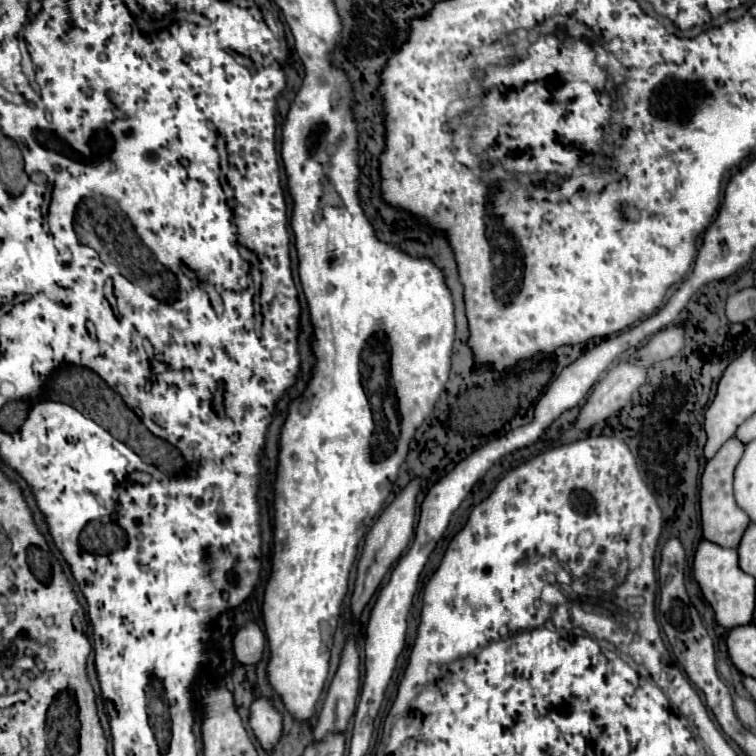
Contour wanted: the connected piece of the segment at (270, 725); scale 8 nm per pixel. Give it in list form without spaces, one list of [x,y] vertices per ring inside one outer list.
[[[255,698],[249,708],[247,726],[253,730],[259,746],[265,752],[273,752],[283,734],[283,716],[269,698]]]

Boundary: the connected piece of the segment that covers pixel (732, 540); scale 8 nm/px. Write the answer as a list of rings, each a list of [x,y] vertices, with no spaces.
[[[729,438],[721,450],[707,462],[703,476],[701,476],[701,490],[699,490],[699,502],[701,502],[701,528],[703,536],[709,542],[715,542],[725,548],[737,548],[743,532],[751,524],[749,516],[735,504],[733,498],[733,470],[737,462],[743,456],[743,444],[737,438]]]

